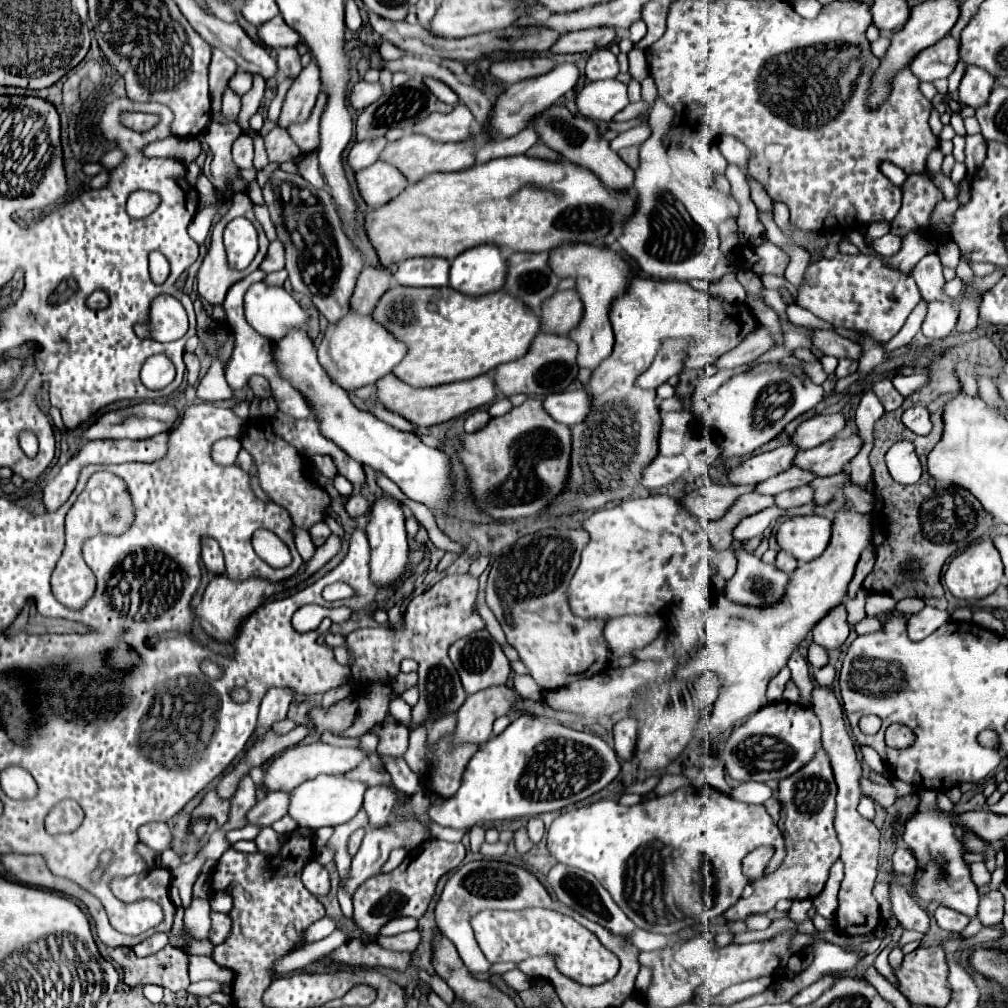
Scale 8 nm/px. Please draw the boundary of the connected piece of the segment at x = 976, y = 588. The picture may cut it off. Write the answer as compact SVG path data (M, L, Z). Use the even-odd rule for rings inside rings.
M985 539L969 545L947 567L945 585L957 599L983 599L1003 583L1003 563L995 545Z

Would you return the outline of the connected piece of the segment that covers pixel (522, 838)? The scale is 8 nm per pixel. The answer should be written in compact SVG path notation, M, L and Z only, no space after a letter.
M525 827L517 829L517 833L515 833L515 849L517 849L521 855L525 855L525 853L529 853L529 851L533 849L533 841L527 837Z

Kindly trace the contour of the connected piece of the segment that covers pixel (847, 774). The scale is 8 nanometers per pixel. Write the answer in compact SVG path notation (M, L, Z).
M815 687L813 691L813 711L821 721L823 727L823 747L831 757L835 781L839 787L837 793L837 817L835 817L835 831L839 837L839 843L843 847L841 859L845 863L845 879L841 881L841 891L839 891L839 907L835 911L835 925L841 935L851 937L857 933L871 935L879 923L881 923L881 913L875 897L871 895L871 889L875 885L877 877L877 849L879 849L879 829L873 825L873 821L867 821L865 817L859 815L857 803L861 795L861 761L857 757L853 739L847 731L843 709L833 695L831 689Z

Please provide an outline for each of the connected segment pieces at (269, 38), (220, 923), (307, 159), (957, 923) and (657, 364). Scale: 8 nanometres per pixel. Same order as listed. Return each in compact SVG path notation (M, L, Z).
M281 15L273 17L271 21L267 21L265 25L259 27L259 37L265 45L279 49L279 47L295 47L301 41L301 35L291 29Z
M211 911L211 921L213 921L213 927L211 927L211 933L209 933L209 941L213 945L219 945L223 943L229 933L231 933L231 917L225 915L225 913L217 913L217 911Z
M317 151L309 153L297 162L298 173L316 189L323 189L326 186L320 170Z
M937 907L933 917L935 917L937 925L949 933L959 933L969 923L969 917L963 917L961 913L955 913L955 909L947 909L947 907Z
M661 351L651 367L637 377L637 387L641 389L657 389L669 377L681 373L681 359L673 351Z

